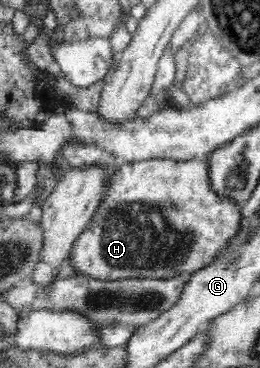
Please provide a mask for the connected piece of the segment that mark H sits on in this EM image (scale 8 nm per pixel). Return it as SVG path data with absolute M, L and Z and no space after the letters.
M208 158L120 161L102 205L86 230L74 240L70 262L76 272L97 280L165 280L176 275L192 276L229 251L230 242L242 232L243 208L238 200L214 189Z

